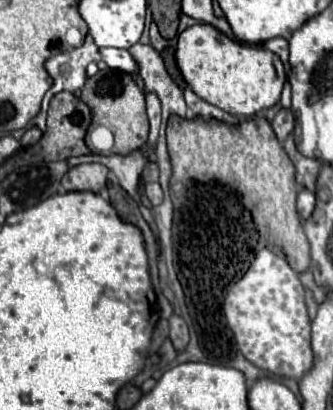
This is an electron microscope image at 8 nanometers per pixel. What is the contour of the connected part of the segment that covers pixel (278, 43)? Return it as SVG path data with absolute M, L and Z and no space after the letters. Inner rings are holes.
M277 37L264 42L263 47L276 53L283 62L286 71L288 72L290 70L288 40Z

